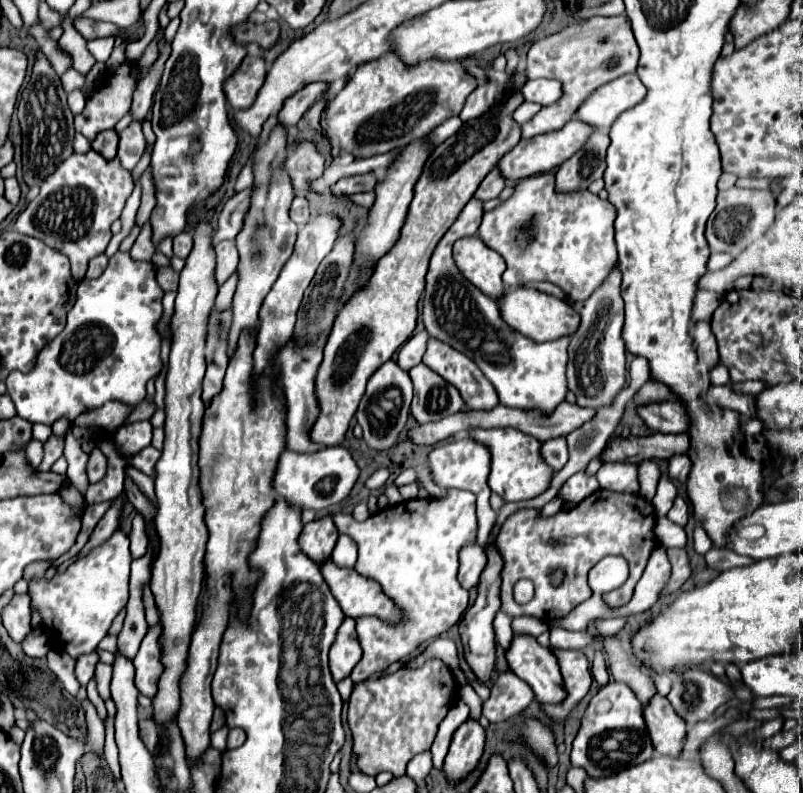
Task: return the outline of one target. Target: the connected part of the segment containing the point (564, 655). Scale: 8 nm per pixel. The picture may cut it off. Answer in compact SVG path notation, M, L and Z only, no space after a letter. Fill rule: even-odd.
M557 651L557 659L559 659L561 673L565 679L567 699L561 705L547 705L545 711L555 719L565 721L569 711L587 695L593 679L589 673L589 663L587 663L583 653L579 653L579 651Z

